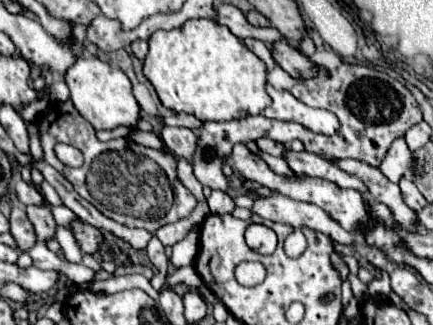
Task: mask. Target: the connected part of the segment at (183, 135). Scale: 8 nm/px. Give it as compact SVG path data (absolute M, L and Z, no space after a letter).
M162 127L160 131L160 137L164 141L164 145L168 147L170 153L174 153L176 157L184 157L184 159L190 159L194 155L194 149L196 149L196 133L186 129L186 127Z

